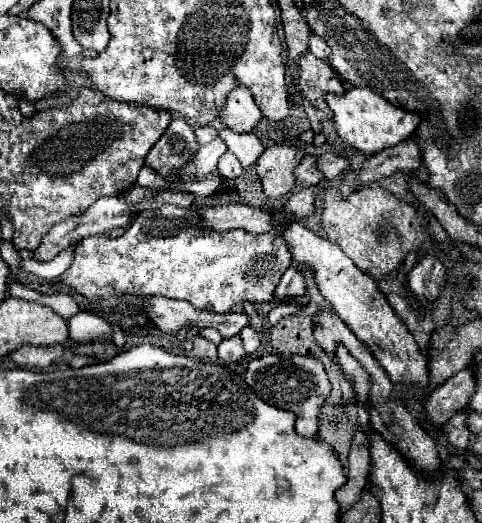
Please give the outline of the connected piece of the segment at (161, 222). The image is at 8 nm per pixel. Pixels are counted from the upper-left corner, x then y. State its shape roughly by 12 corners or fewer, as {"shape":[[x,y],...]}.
{"shape":[[190,207],[78,243],[62,281],[88,301],[164,295],[230,313],[268,303],[276,233],[210,231]]}

